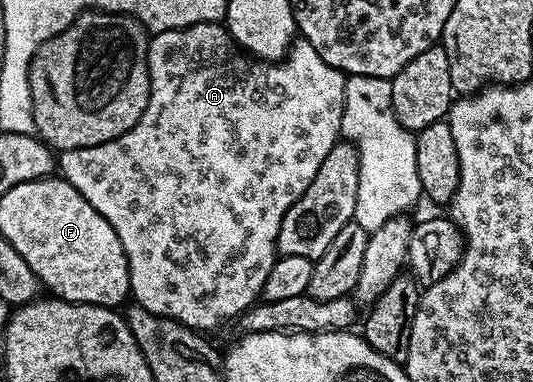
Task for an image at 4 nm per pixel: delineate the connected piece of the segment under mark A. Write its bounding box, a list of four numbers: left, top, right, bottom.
[58,21,346,331]

